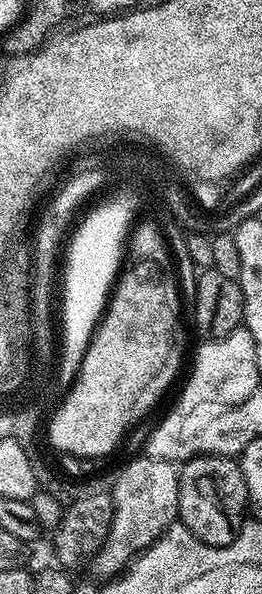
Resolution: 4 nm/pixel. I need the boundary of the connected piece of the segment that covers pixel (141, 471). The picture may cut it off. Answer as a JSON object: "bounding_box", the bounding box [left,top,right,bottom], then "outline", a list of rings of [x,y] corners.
{"bounding_box":[99,455,178,575],"outline":[[[148,455],[137,457],[122,467],[117,482],[111,488],[113,522],[109,528],[109,537],[99,554],[99,561],[105,564],[109,575],[116,574],[137,554],[164,537],[170,525],[178,520],[178,472],[178,466],[174,462]]]}

